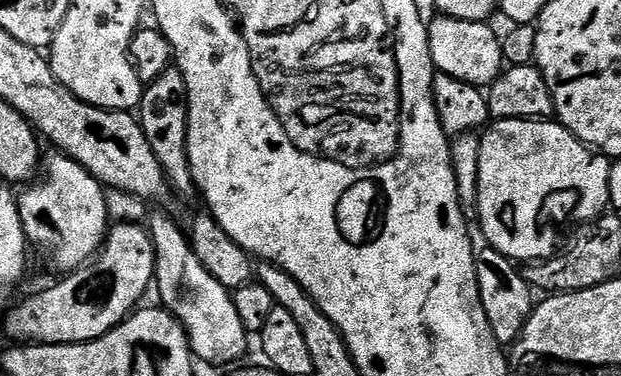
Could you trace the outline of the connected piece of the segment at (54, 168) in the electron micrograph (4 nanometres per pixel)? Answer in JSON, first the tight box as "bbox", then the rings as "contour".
{"bbox":[17,152,109,272],"contour":[[[50,152],[51,154],[44,153],[41,158],[41,173],[26,187],[27,190],[22,195],[18,195],[17,201],[19,203],[19,211],[21,212],[21,224],[25,228],[25,236],[27,237],[28,243],[32,247],[35,246],[44,254],[45,257],[51,261],[51,266],[55,270],[63,270],[59,272],[70,272],[78,268],[79,266],[85,265],[90,262],[99,252],[99,247],[102,246],[104,238],[107,237],[107,231],[109,229],[109,217],[106,210],[106,189],[102,182],[99,182],[91,175],[85,167],[81,164],[77,164],[77,160],[67,157],[66,154],[60,154],[58,152]]]}

